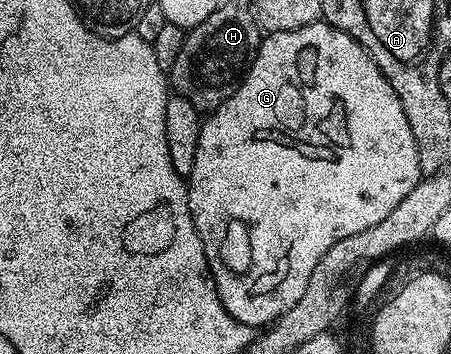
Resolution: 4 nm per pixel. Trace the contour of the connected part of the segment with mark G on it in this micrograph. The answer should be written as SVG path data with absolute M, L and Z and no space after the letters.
M327 22L267 33L260 41L260 48L248 67L248 73L244 75L244 81L230 98L226 98L226 102L207 113L201 123L198 154L194 154L194 170L186 177L188 205L196 232L204 243L208 270L216 284L216 293L220 295L222 306L239 324L249 324L253 330L259 329L259 324L271 325L286 310L290 310L298 298L302 298L306 282L310 282L310 274L314 274L314 266L318 266L318 258L322 258L322 254L326 254L334 242L342 242L342 238L350 238L350 234L358 234L358 230L366 230L382 222L382 218L386 218L386 214L390 214L390 210L394 210L394 206L398 206L398 202L402 202L402 198L406 198L406 194L410 194L410 190L414 190L421 179L418 150L414 134L410 134L410 122L406 122L406 110L402 110L402 102L398 102L394 86L390 86L382 70L378 70L370 54L359 42Z

